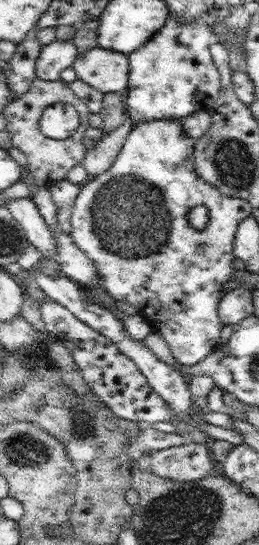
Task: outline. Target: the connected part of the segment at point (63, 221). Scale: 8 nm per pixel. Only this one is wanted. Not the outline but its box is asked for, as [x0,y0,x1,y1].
[48,179,82,234]

